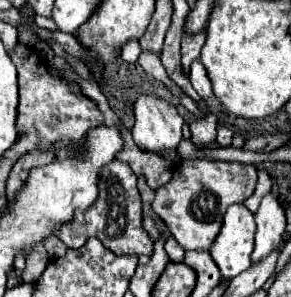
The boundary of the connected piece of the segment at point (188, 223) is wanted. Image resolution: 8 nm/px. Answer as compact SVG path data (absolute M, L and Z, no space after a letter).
M211 158L181 160L173 168L171 180L155 190L153 212L167 224L173 238L185 250L209 250L213 236L221 230L221 220L231 204L245 202L257 184L257 172L253 164L223 162Z

